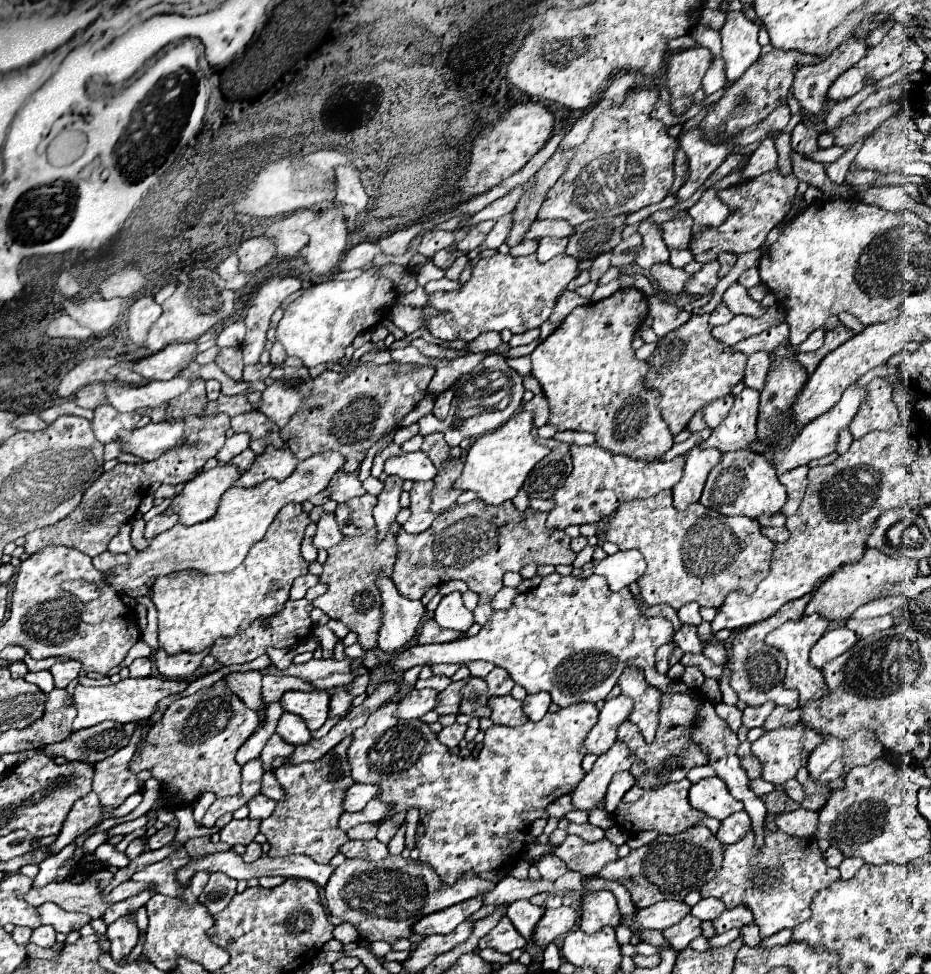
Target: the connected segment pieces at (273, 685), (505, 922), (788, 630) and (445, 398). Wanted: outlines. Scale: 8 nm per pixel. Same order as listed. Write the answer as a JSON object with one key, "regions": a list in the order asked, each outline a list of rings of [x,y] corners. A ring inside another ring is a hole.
{"regions":[[[[264,676],[262,680],[262,696],[266,696],[266,704],[270,702],[278,702],[282,698],[284,692],[288,690],[302,690],[302,692],[312,692],[316,690],[314,686],[310,686],[308,682],[300,680],[300,678],[292,678],[292,676]]],[[[504,916],[504,918],[496,924],[496,928],[494,928],[492,932],[488,932],[488,934],[480,940],[480,944],[478,944],[480,950],[482,950],[482,948],[492,948],[492,950],[502,952],[502,954],[510,954],[512,950],[524,948],[524,946],[526,946],[526,940],[522,940],[520,932],[510,924],[510,920],[508,920],[506,916]]],[[[812,614],[812,616],[806,616],[806,618],[798,620],[798,622],[786,622],[786,624],[782,624],[780,628],[772,630],[772,632],[766,636],[766,642],[768,642],[770,646],[774,646],[774,648],[778,648],[778,650],[784,650],[784,654],[786,654],[788,670],[786,670],[784,688],[794,688],[794,690],[798,690],[798,694],[800,694],[800,700],[798,700],[800,706],[804,706],[808,700],[814,700],[814,698],[818,700],[818,698],[826,696],[826,692],[828,692],[826,684],[824,684],[824,678],[822,678],[822,672],[816,670],[816,668],[812,668],[810,662],[808,662],[808,652],[810,652],[812,644],[818,642],[818,638],[826,632],[828,624],[830,624],[830,620]]],[[[449,388],[448,390],[440,394],[434,403],[432,413],[437,418],[444,419],[448,414],[453,397],[454,390],[452,388]]]]}

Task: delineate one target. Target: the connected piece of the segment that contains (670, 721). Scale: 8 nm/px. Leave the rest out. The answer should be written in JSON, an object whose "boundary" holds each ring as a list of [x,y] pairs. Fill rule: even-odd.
{"boundary":[[[662,694],[662,708],[660,708],[660,724],[656,732],[656,740],[652,744],[646,744],[638,732],[634,730],[632,722],[624,722],[624,726],[618,728],[618,738],[626,740],[628,748],[636,754],[636,762],[632,764],[630,772],[636,778],[636,784],[642,788],[658,788],[666,786],[670,782],[678,782],[686,778],[686,774],[696,766],[706,766],[706,754],[690,740],[690,724],[696,712],[696,698],[686,694]]]}

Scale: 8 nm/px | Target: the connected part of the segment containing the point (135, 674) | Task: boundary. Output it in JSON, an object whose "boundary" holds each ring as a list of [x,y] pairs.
{"boundary":[[[138,658],[130,666],[130,676],[132,678],[146,678],[150,674],[152,674],[152,662],[150,662],[150,658]]]}

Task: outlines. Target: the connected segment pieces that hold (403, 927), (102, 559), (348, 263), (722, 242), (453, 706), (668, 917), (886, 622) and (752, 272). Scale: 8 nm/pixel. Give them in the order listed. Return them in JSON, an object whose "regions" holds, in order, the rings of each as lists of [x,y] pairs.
{"regions":[[[[388,856],[380,862],[366,862],[360,858],[346,860],[332,872],[324,894],[328,912],[352,924],[362,942],[372,944],[382,940],[394,944],[398,938],[408,938],[412,934],[412,924],[426,914],[470,900],[480,892],[494,890],[494,884],[494,880],[482,880],[468,872],[460,876],[454,886],[446,886],[428,864],[402,856]]],[[[132,548],[130,552],[126,552],[126,554],[112,554],[112,552],[104,552],[104,554],[96,556],[92,562],[94,562],[94,568],[96,568],[96,570],[106,572],[108,568],[114,568],[114,566],[120,566],[120,564],[128,564],[134,556],[136,556],[136,550],[134,550],[134,548]]],[[[362,242],[354,248],[350,248],[342,260],[342,264],[338,266],[340,272],[348,272],[348,270],[354,270],[354,268],[370,268],[372,266],[372,260],[374,256],[378,254],[378,246],[374,246],[372,242]]],[[[778,168],[770,170],[758,178],[744,180],[736,186],[730,186],[726,190],[718,190],[718,198],[730,206],[730,216],[724,220],[722,226],[718,228],[704,228],[702,232],[692,236],[690,250],[694,254],[694,260],[700,264],[716,260],[720,252],[732,252],[732,254],[744,254],[750,250],[758,250],[766,234],[778,226],[786,214],[792,208],[792,198],[798,188],[798,178],[794,174],[784,176]]],[[[466,680],[452,682],[446,690],[438,696],[438,708],[434,708],[438,714],[458,714],[460,712],[460,688]]],[[[658,902],[650,908],[636,910],[636,928],[640,930],[666,930],[682,920],[682,916],[690,914],[690,906],[686,902]]],[[[880,616],[880,618],[868,618],[868,620],[846,620],[846,628],[854,630],[858,638],[864,638],[876,630],[886,630],[892,626],[892,616]]],[[[750,268],[750,270],[746,270],[746,272],[738,278],[738,282],[740,282],[742,286],[746,286],[746,288],[752,288],[754,284],[758,284],[758,282],[760,282],[758,268]]]]}

